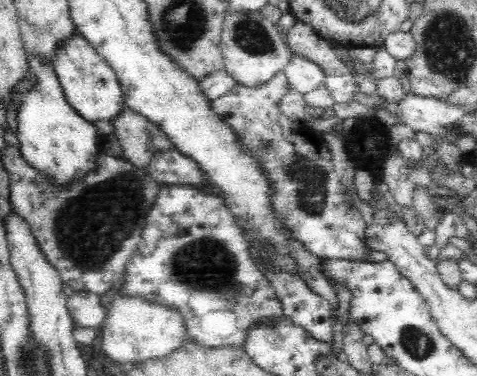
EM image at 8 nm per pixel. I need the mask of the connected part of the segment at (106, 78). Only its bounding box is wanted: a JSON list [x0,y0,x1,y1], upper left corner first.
[51,29,123,123]

